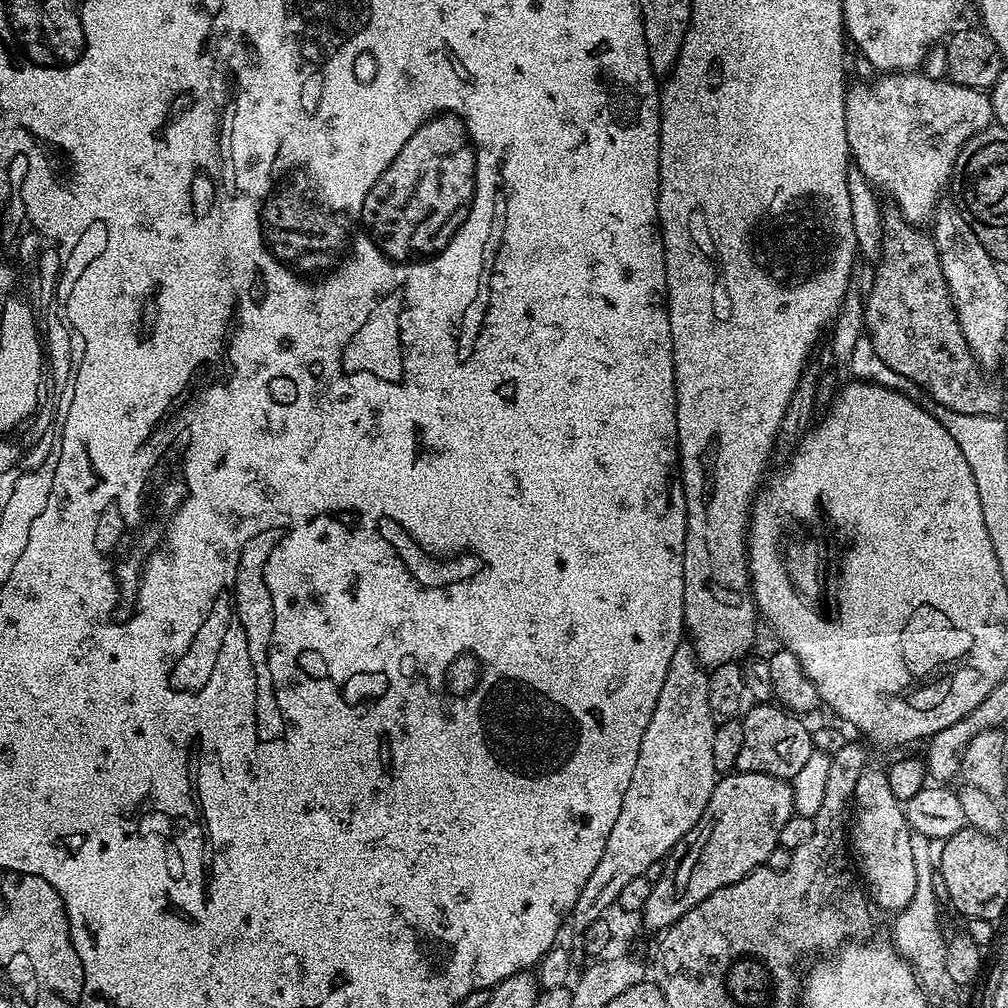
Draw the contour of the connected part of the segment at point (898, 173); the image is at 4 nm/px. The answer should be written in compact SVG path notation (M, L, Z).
M920 70L884 74L876 79L880 80L873 84L853 83L846 94L846 138L851 159L873 188L896 203L900 211L897 213L903 219L913 226L927 225L949 187L962 146L976 132L993 123L992 97L978 88L932 80Z

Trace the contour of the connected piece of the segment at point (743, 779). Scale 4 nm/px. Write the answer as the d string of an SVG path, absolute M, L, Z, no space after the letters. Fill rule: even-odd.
M733 771L716 781L714 794L706 802L702 818L672 849L664 860L665 872L650 890L642 913L646 929L663 933L682 914L694 910L698 902L710 898L714 890L730 886L755 868L763 868L770 854L780 847L782 826L790 822L794 814L794 798L789 781L779 780L766 774Z

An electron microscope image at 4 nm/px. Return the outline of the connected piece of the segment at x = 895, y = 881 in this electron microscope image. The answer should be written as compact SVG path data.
M866 770L862 778L858 778L854 819L850 824L850 848L855 853L859 875L866 881L867 895L874 900L876 896L877 902L883 904L889 914L895 914L910 906L910 898L914 898L914 886L918 882L914 850L910 850L913 830L908 825L902 801L894 798L890 790L887 771L872 771Z

